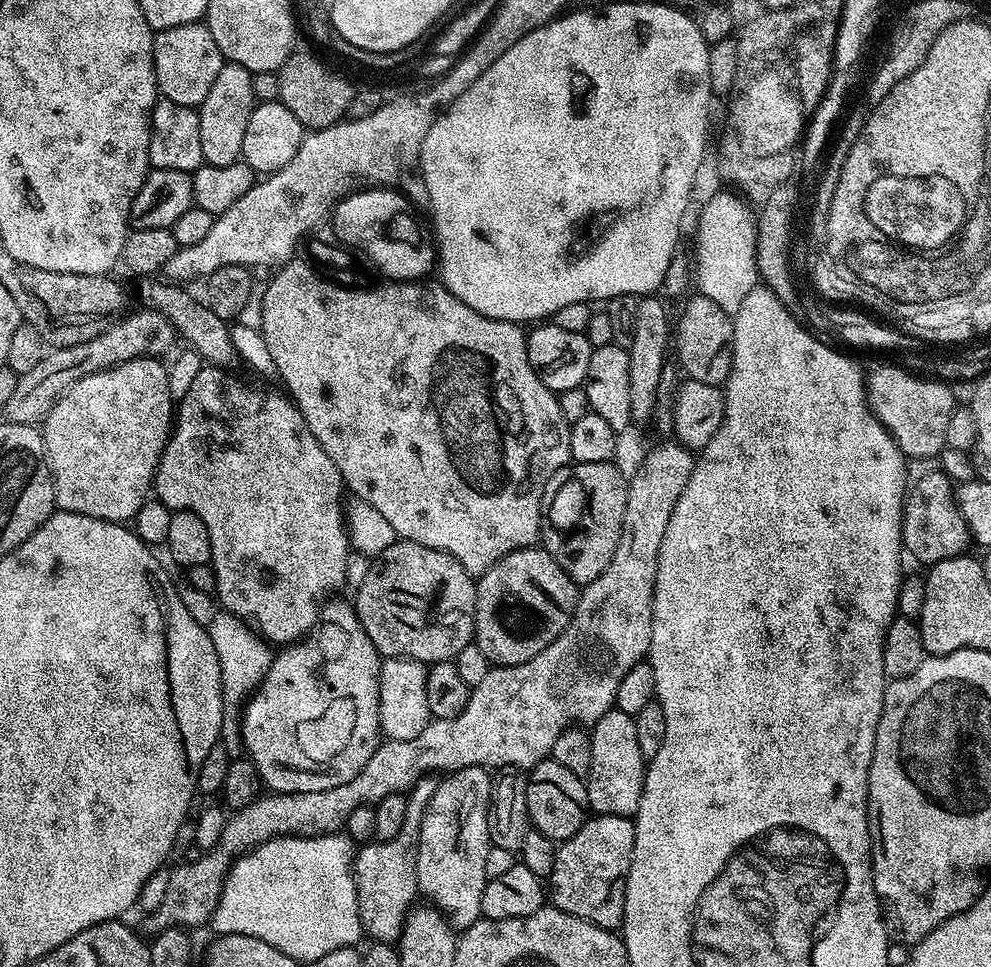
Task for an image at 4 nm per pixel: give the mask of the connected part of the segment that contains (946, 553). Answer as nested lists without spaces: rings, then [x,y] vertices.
[[[943,470],[928,472],[915,477],[904,502],[904,548],[924,566],[931,566],[948,560],[952,556],[963,556],[969,551],[970,531],[957,497],[954,495],[953,481]]]

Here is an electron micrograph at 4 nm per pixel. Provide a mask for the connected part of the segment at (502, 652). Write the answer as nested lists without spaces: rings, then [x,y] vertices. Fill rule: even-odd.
[[[543,546],[519,548],[502,557],[497,564],[490,566],[483,576],[476,580],[476,630],[474,642],[486,654],[493,665],[507,666],[530,662],[534,654],[546,650],[558,634],[568,624],[568,618],[576,609],[578,585],[573,582],[554,562],[548,549]]]

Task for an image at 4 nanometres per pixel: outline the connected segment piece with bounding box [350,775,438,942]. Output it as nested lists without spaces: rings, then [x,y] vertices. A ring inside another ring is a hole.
[[[435,775],[424,777],[407,793],[406,822],[402,822],[402,830],[389,840],[376,840],[363,845],[364,848],[355,853],[351,861],[351,875],[355,884],[357,914],[360,927],[368,932],[376,942],[396,942],[404,935],[405,924],[418,900],[416,887],[416,859],[420,845],[420,823],[424,810],[438,780]]]

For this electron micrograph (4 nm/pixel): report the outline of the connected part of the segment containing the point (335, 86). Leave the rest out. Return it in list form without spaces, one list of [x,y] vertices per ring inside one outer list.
[[[293,51],[287,62],[281,66],[280,77],[280,99],[279,103],[285,104],[298,118],[298,122],[305,129],[317,130],[330,127],[345,119],[348,107],[352,101],[353,85],[348,85],[344,76],[331,72],[322,61],[308,52]]]

